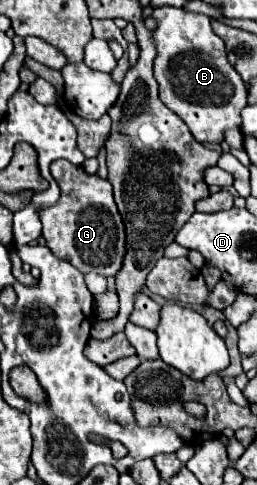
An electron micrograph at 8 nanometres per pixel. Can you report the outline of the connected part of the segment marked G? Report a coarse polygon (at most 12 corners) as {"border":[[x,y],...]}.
{"border":[[69,160],[43,238],[79,272],[117,276],[125,224],[111,184]]}

